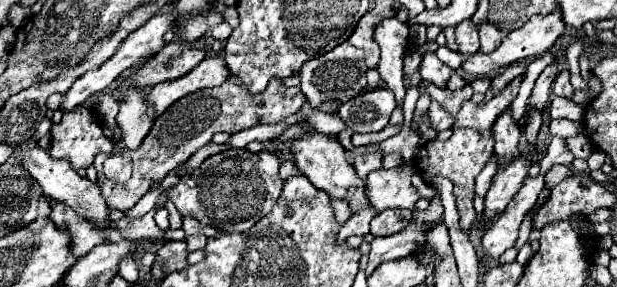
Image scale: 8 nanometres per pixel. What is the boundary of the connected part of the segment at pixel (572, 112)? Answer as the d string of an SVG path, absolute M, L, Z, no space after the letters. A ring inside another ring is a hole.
M555 97L549 105L549 115L551 119L571 119L571 121L581 121L585 105L573 103L565 97Z

